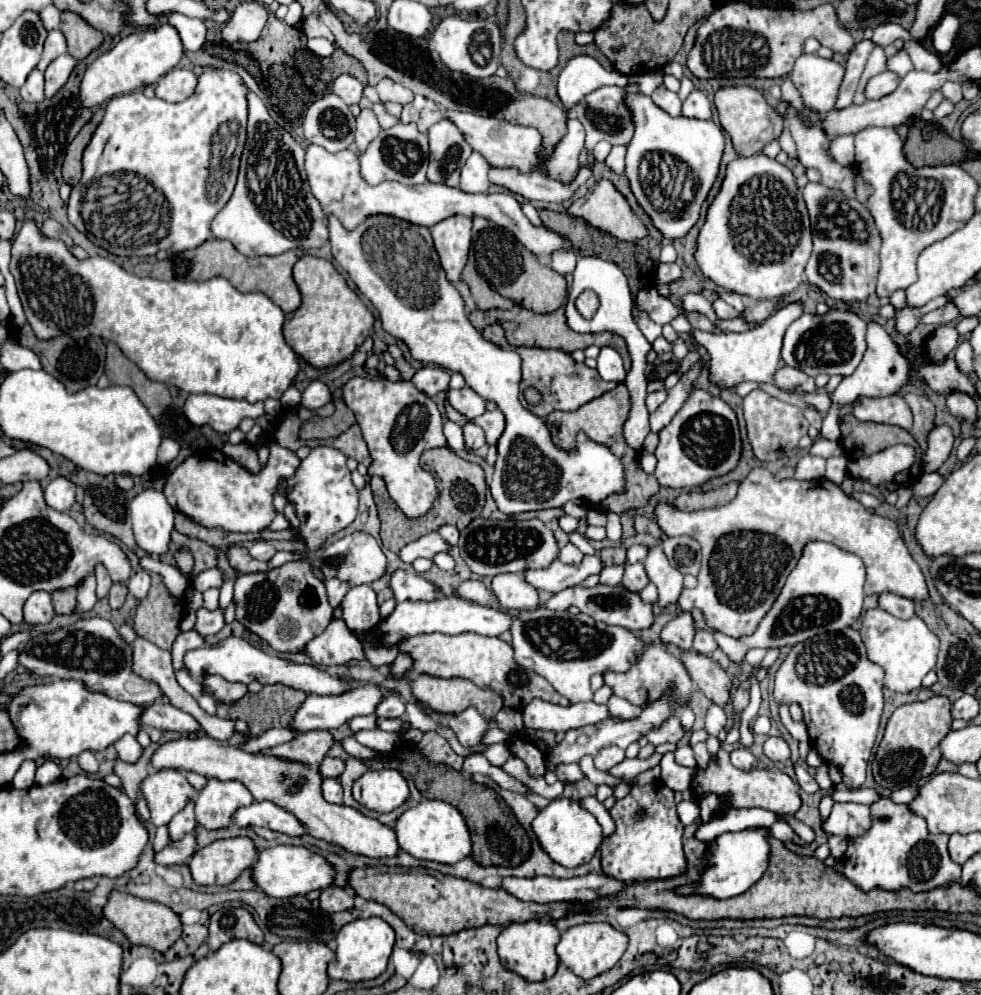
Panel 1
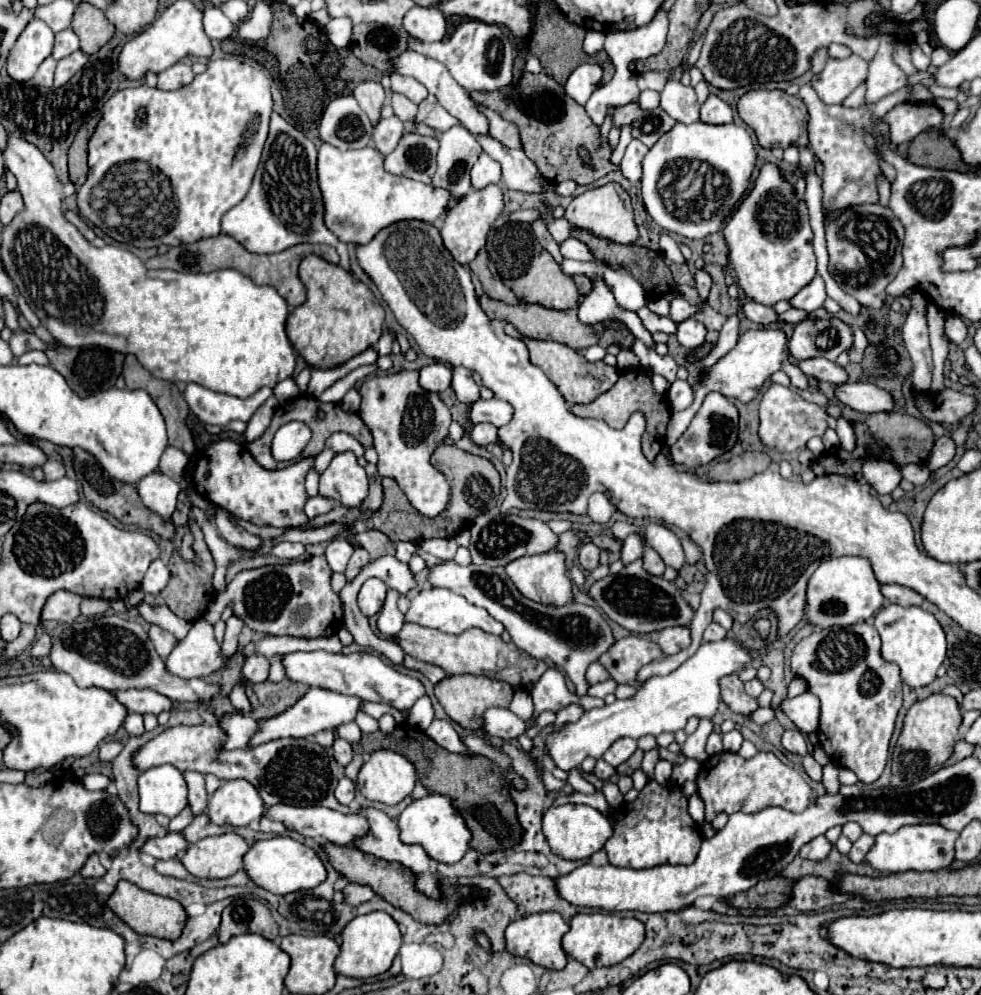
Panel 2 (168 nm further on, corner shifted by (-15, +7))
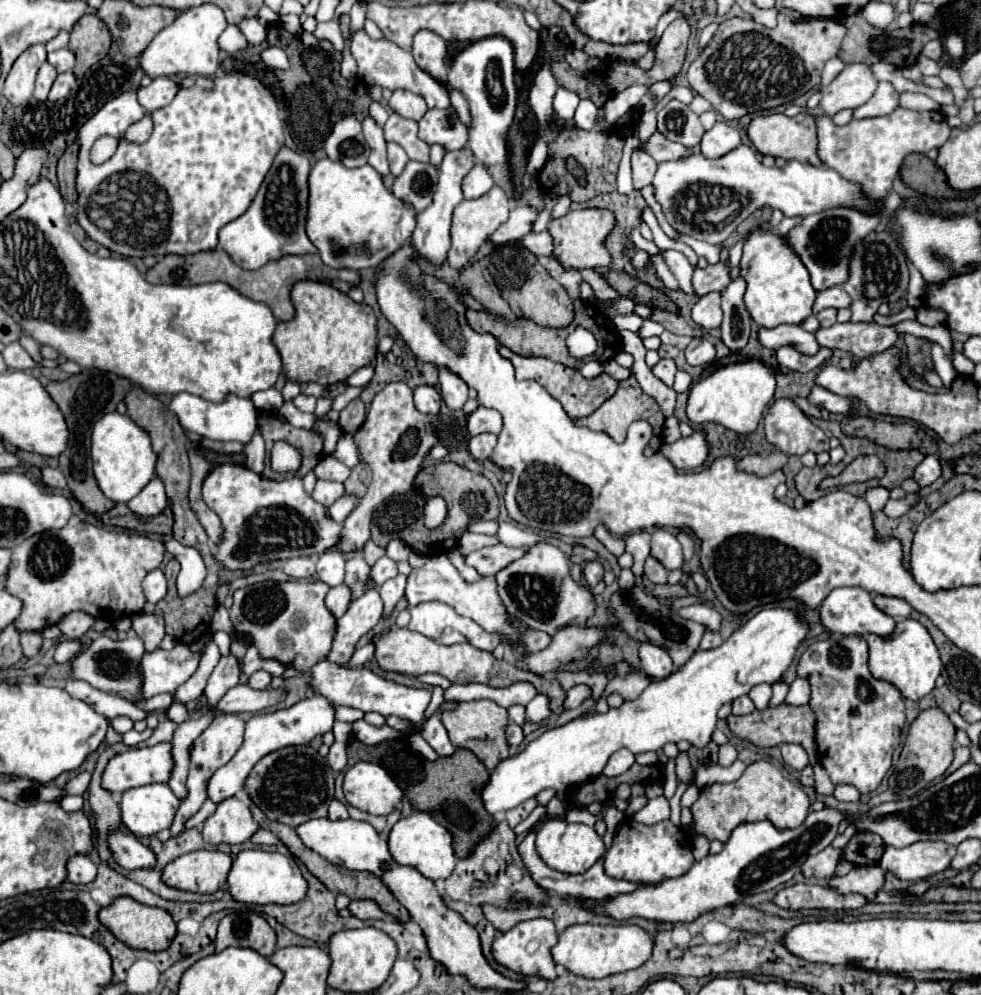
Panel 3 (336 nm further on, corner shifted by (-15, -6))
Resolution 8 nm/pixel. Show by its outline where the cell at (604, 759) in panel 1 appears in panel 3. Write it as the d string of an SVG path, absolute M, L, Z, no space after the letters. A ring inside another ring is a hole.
M619 749L609 757L609 761L603 769L603 775L617 777L619 773L625 773L633 763L635 763L635 755L629 749Z

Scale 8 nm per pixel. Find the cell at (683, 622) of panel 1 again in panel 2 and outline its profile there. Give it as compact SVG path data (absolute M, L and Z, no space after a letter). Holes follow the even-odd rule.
M671 626L659 632L657 644L663 648L667 656L677 654L679 650L687 648L691 644L691 630L689 626Z

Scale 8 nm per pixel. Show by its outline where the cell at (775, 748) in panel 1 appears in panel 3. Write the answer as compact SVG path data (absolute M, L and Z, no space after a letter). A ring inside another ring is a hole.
M785 743L785 745L781 745L779 749L781 749L781 755L783 755L783 761L785 761L789 767L801 771L803 767L809 765L807 753L805 753L805 749L803 749L801 745L789 745L789 743Z

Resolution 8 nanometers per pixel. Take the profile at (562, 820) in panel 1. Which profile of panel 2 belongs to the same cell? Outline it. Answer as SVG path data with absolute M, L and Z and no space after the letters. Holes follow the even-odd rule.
M563 804L551 806L543 814L543 834L551 850L565 860L587 860L591 854L601 850L613 834L613 826L605 814L585 804Z

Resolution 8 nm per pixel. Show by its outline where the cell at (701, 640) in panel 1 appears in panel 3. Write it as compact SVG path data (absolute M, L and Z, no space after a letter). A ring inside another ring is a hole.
M707 631L705 635L703 635L703 639L701 639L701 649L715 649L715 647L719 647L723 643L723 639L721 639L721 635L717 633L717 631Z

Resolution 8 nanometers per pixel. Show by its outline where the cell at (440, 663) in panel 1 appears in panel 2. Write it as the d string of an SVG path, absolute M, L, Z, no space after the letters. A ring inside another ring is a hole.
M407 624L397 634L399 646L405 654L435 664L443 668L447 674L483 674L493 680L503 680L513 686L513 690L531 690L535 682L541 678L541 674L551 668L551 662L541 662L531 658L527 652L519 650L513 642L503 642L501 636L483 632L479 628L471 628L463 634L445 634L433 628L425 628L419 624Z

